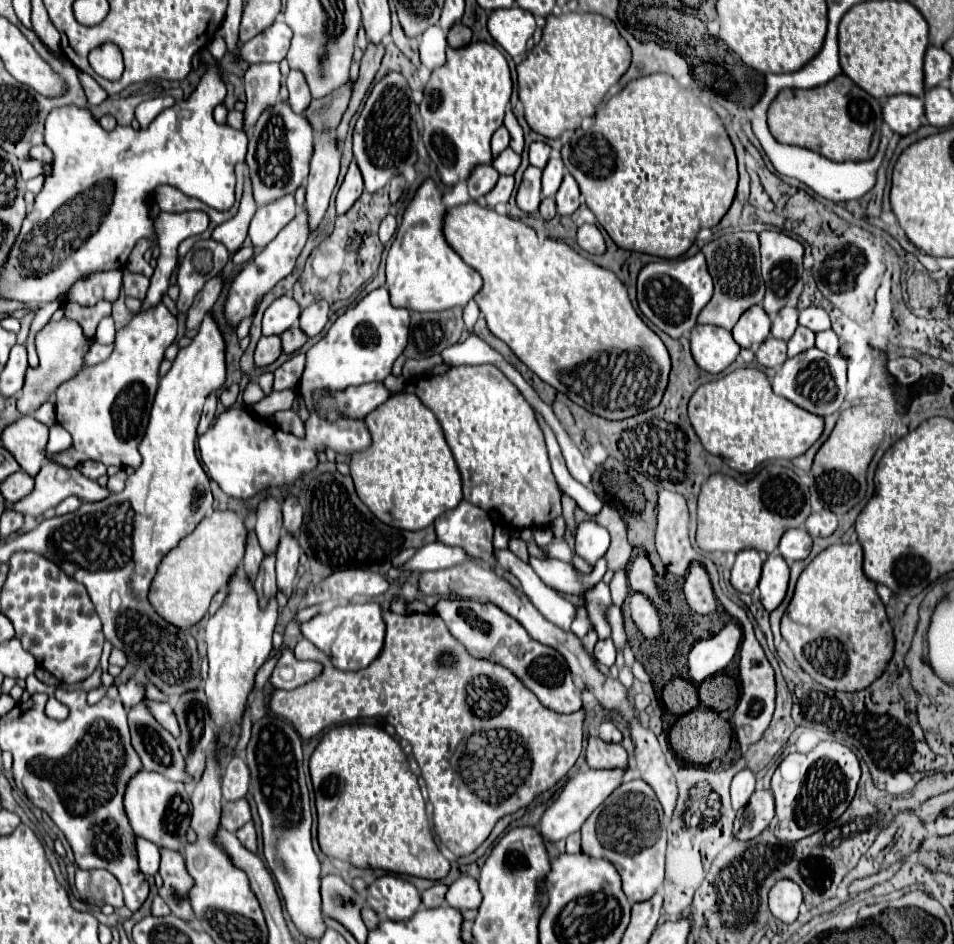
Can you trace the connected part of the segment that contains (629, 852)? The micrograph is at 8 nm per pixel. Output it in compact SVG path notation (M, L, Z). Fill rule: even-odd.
M644 780L622 782L584 822L582 852L616 866L624 882L624 894L632 904L652 898L664 882L666 854L666 826L654 790Z

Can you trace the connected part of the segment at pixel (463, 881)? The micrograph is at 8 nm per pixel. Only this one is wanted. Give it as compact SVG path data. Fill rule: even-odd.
M462 876L450 884L446 892L446 904L456 910L476 910L482 902L478 882L472 876Z

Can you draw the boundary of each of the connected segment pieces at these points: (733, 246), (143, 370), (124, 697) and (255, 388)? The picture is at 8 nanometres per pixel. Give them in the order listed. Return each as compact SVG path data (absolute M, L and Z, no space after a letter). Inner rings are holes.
M732 232L724 234L714 242L708 242L702 248L708 272L714 280L714 296L704 306L704 310L698 316L700 324L716 324L720 328L732 330L742 312L746 312L750 306L760 304L764 298L764 280L760 274L760 244L756 232Z
M156 306L148 310L148 314L136 314L128 326L116 332L116 346L114 352L110 354L108 360L84 368L76 378L64 382L56 390L56 420L62 428L66 428L72 434L72 448L60 454L54 454L52 460L58 460L62 466L74 468L86 460L96 460L106 466L116 464L116 466L140 466L142 458L138 454L138 444L144 436L152 400L158 388L158 366L164 358L166 348L174 342L176 338L176 318L168 312L168 308Z
M130 678L126 684L120 684L118 686L118 692L120 692L120 702L124 704L124 708L132 708L140 702L140 698L144 698L144 688L142 688L142 682L138 682L136 678Z
M248 382L248 386L244 388L244 402L246 402L248 406L254 406L254 404L260 402L260 400L262 400L262 388L260 388L260 384Z

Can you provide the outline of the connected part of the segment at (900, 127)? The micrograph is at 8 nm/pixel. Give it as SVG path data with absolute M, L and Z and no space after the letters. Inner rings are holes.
M896 94L890 96L882 106L882 118L892 128L892 132L906 136L920 126L920 118L924 114L924 102L918 96Z

